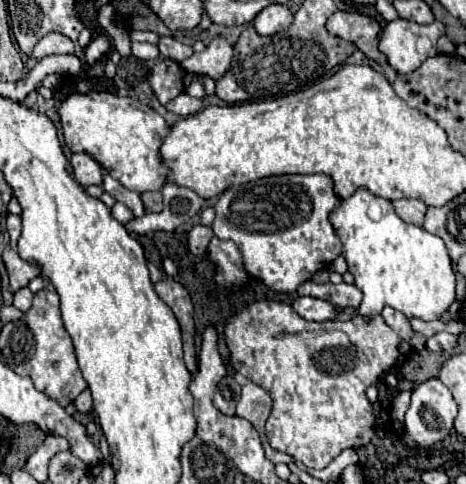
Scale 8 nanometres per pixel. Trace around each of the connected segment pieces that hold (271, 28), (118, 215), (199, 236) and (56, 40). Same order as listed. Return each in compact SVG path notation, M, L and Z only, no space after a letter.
M269 5L265 7L255 19L253 19L253 27L259 35L269 37L275 33L285 31L289 25L293 23L293 13L285 7L285 5Z
M115 203L113 207L111 207L111 213L113 213L113 217L119 221L119 223L129 223L129 221L133 221L135 219L135 215L129 211L129 207L125 207L123 203Z
M195 225L195 227L189 231L189 235L187 235L189 251L191 251L193 255L205 255L205 253L207 253L207 245L209 245L211 239L213 239L211 227Z
M49 33L33 49L35 59L43 59L43 57L53 55L53 53L57 53L57 55L59 53L75 53L75 43L61 33Z

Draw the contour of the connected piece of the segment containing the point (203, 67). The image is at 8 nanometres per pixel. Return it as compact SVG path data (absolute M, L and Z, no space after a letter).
M215 37L201 53L193 53L189 59L181 61L181 67L189 73L203 73L211 79L225 75L233 59L233 47L225 37Z

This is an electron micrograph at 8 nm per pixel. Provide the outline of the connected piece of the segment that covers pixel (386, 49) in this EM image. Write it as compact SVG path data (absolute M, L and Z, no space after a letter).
M397 19L387 23L383 29L379 51L387 57L389 65L397 73L411 73L425 59L435 55L435 43L441 35L445 35L445 25L441 21L419 25L413 21Z

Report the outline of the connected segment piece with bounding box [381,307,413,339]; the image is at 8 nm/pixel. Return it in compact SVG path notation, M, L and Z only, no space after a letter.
M385 307L381 315L383 315L385 323L387 323L391 329L395 329L403 339L411 339L413 329L411 329L411 325L409 325L409 321L407 321L407 317L405 317L403 313L399 313L399 311L391 309L391 307Z

